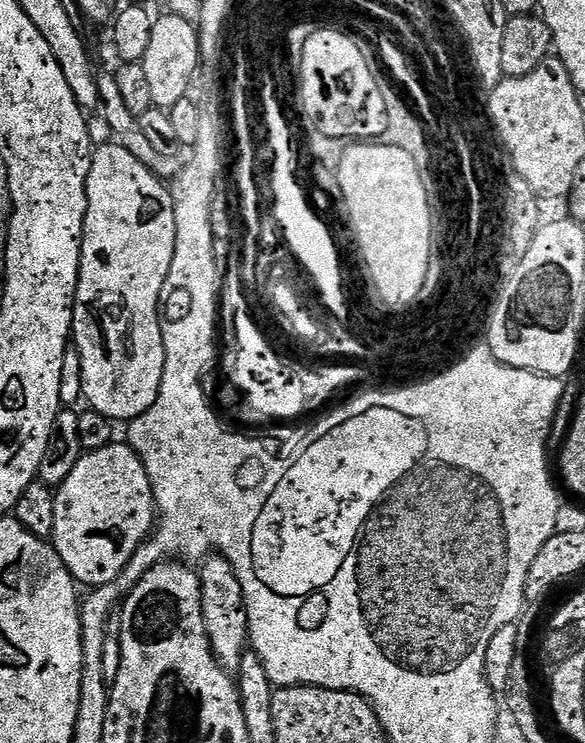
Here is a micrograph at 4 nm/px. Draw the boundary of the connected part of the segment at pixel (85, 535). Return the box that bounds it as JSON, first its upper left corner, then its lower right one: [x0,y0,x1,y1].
[55,442,157,586]

